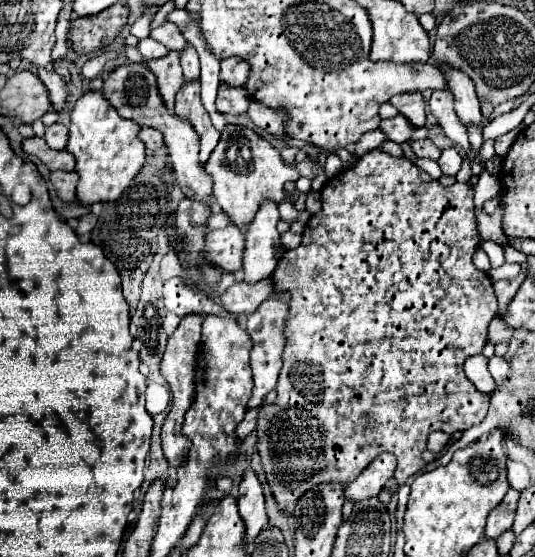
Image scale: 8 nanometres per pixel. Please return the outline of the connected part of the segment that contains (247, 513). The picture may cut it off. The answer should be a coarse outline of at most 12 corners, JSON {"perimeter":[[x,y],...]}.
{"perimeter":[[252,469],[236,501],[252,541],[268,523],[262,483]]}

